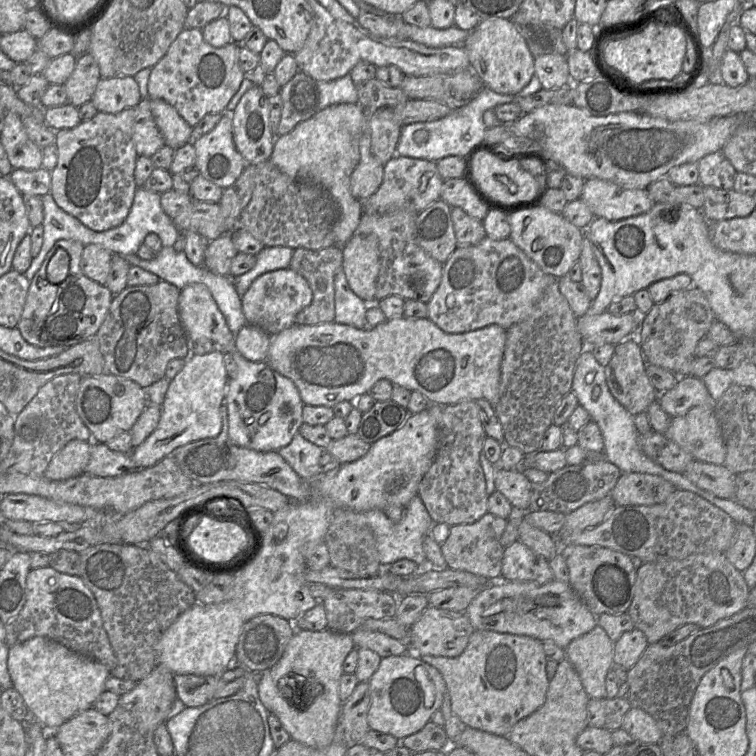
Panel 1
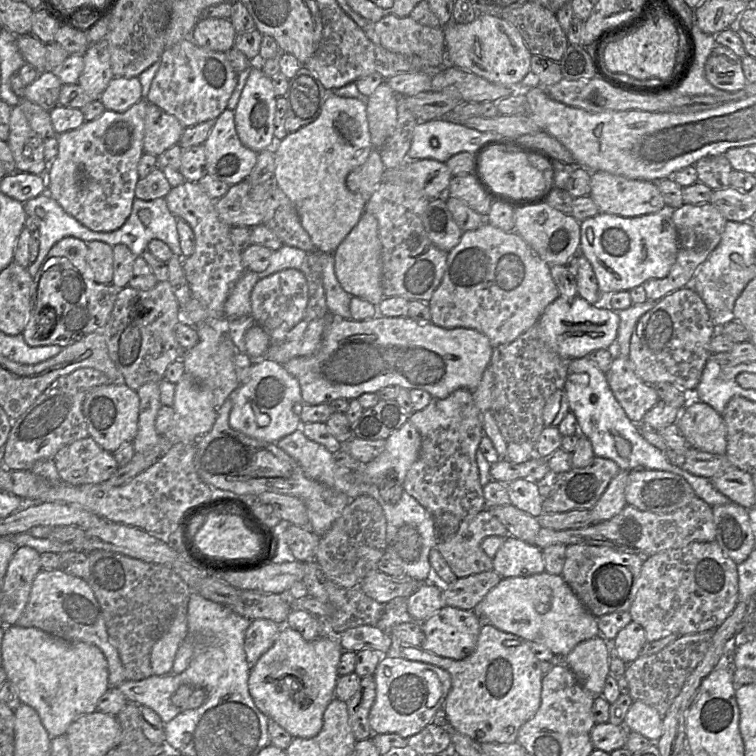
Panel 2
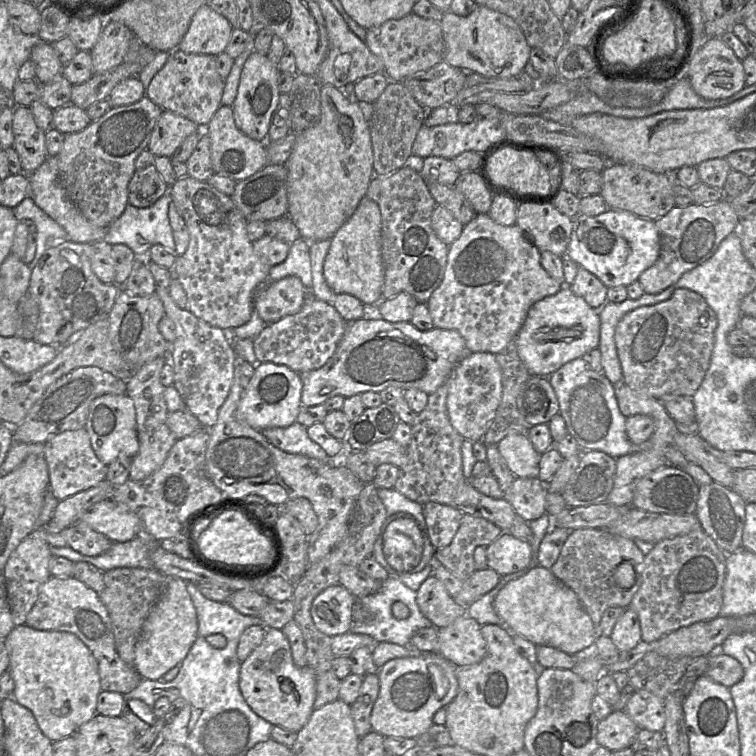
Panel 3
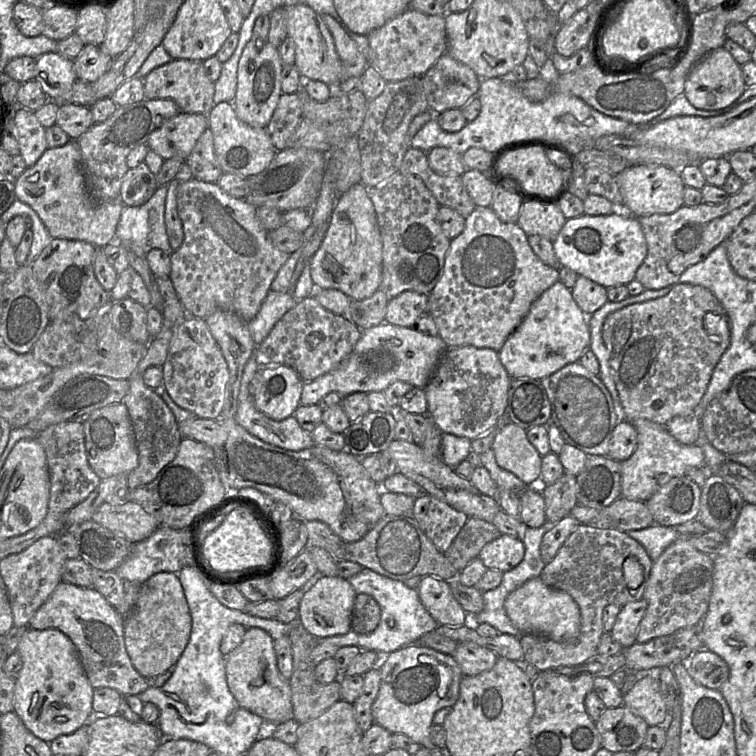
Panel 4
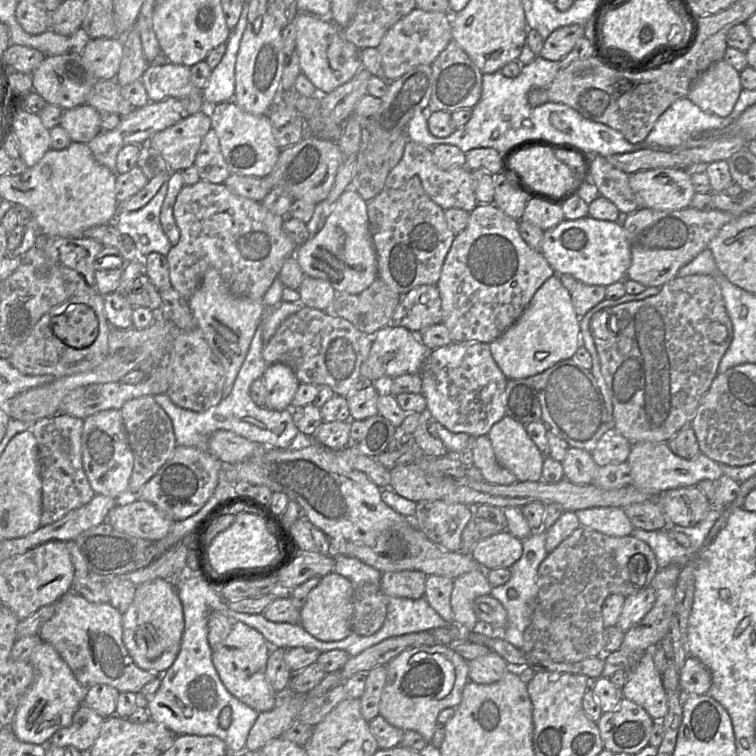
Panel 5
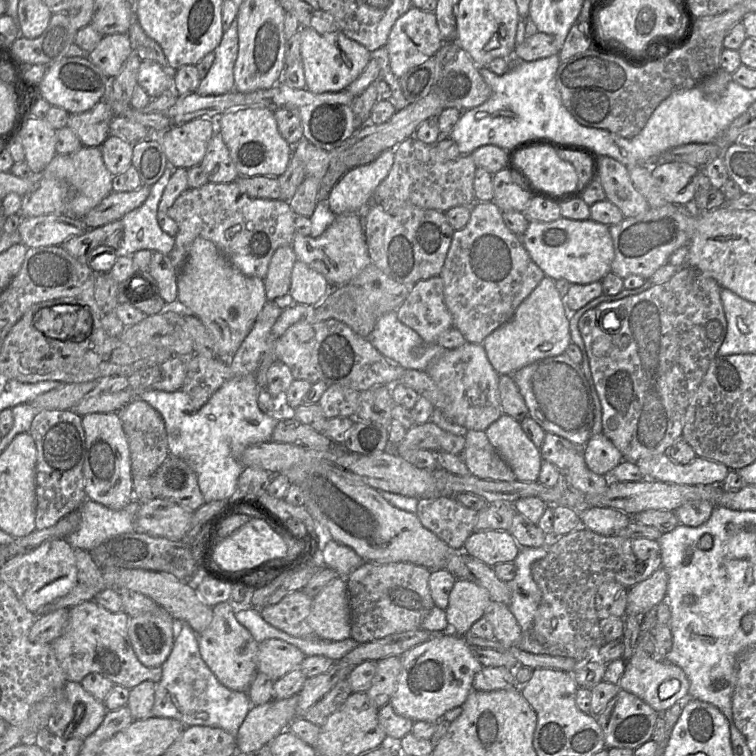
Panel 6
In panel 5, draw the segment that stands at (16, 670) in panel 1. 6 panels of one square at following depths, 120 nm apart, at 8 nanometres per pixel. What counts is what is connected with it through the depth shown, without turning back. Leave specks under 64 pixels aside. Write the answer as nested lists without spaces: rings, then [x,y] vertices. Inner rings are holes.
[[[38,643],[29,656],[29,662],[34,678],[21,697],[9,727],[20,741],[45,746],[57,730],[71,725],[73,715],[85,701],[87,688],[76,680],[69,666],[49,643]]]

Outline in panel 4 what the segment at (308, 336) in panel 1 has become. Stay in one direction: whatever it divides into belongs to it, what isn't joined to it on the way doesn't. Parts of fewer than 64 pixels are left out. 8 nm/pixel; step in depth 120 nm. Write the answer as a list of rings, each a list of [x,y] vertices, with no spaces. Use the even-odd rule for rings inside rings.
[[[383,322],[362,330],[353,351],[338,368],[304,382],[300,405],[318,404],[330,392],[337,392],[342,397],[354,392],[383,392],[395,381],[407,382],[414,388],[424,388],[447,348],[440,336],[422,334],[415,326],[401,327]]]

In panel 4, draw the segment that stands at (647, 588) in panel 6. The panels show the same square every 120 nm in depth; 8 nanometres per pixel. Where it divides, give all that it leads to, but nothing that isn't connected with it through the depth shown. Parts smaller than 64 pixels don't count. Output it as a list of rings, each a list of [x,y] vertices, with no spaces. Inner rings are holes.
[[[644,599],[627,603],[621,608],[611,634],[623,648],[629,648],[637,643],[637,631],[646,608],[647,602]]]

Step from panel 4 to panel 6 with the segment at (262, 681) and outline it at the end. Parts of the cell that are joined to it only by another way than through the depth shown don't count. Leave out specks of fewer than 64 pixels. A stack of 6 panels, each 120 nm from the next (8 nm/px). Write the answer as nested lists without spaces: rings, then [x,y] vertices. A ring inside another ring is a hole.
[[[228,602],[217,604],[212,610],[210,625],[198,634],[201,657],[223,686],[230,690],[246,692],[257,673],[259,643],[249,630],[236,620]]]

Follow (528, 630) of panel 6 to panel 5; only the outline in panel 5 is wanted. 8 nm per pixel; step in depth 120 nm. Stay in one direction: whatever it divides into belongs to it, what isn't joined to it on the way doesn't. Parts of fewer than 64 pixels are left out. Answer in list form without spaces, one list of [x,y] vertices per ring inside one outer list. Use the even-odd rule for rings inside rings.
[[[534,531],[530,536],[522,540],[522,543],[522,556],[509,568],[511,578],[505,584],[493,587],[490,593],[492,597],[503,605],[508,614],[506,628],[504,630],[496,630],[497,633],[501,633],[498,638],[503,638],[518,649],[521,649],[524,644],[524,631],[529,626],[537,607],[538,568],[548,555],[546,551],[546,531]]]

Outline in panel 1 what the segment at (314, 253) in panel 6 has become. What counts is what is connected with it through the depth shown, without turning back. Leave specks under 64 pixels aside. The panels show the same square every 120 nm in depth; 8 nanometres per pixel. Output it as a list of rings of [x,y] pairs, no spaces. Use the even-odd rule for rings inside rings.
[[[354,234],[342,248],[342,253],[342,268],[352,291],[366,303],[376,303],[376,280],[380,268],[377,237]]]

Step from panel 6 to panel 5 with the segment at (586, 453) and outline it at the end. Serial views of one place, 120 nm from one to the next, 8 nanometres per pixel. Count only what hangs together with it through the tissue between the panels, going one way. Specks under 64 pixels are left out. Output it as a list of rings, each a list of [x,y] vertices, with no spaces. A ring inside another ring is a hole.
[[[610,429],[602,435],[591,455],[598,467],[602,467],[626,462],[631,448],[632,444],[623,435],[616,429]]]

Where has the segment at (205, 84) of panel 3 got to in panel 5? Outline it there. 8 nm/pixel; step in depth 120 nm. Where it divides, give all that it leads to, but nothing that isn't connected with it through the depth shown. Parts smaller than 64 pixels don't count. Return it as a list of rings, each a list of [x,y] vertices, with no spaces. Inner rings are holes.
[[[166,63],[148,64],[141,81],[146,89],[149,102],[157,102],[168,97],[188,98],[191,94],[202,94],[190,79],[190,67]]]

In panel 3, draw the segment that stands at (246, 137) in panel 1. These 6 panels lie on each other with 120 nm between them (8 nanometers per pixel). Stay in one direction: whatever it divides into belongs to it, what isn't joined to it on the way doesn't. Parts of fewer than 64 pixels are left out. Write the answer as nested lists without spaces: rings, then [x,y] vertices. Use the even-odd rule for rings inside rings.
[[[253,51],[245,61],[238,86],[237,95],[232,105],[233,118],[237,128],[251,139],[266,142],[272,114],[279,101],[279,68],[267,57]]]

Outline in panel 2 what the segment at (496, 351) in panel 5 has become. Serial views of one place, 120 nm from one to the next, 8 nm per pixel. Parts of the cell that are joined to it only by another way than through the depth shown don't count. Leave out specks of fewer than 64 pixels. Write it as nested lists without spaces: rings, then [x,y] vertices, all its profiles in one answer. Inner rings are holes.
[[[559,296],[546,307],[537,325],[541,339],[549,348],[564,359],[575,359],[612,346],[617,338],[619,321],[618,312],[610,308],[596,307],[580,296]]]

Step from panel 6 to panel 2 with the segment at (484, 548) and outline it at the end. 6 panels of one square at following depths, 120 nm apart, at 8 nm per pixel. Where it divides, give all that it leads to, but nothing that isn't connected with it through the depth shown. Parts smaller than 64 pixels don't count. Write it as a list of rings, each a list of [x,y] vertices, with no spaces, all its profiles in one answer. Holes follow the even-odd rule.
[[[509,535],[493,557],[493,570],[502,578],[542,573],[545,571],[542,549]]]

